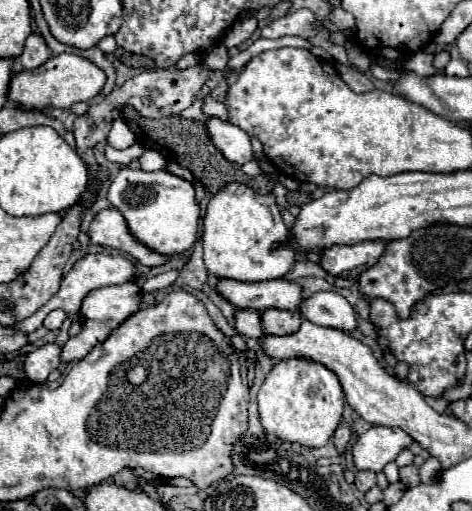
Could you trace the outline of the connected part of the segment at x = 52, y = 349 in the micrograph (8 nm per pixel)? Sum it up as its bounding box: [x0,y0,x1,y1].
[25,344,61,384]

